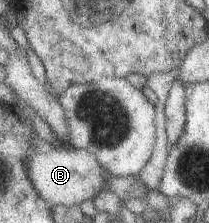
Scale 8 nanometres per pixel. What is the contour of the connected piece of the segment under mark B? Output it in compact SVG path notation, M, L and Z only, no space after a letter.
M57 147L50 152L44 153L38 148L33 148L28 160L26 169L36 187L40 197L50 205L80 205L86 200L94 200L94 197L108 187L108 179L112 176L100 163L90 155L88 151L74 149L72 147Z

